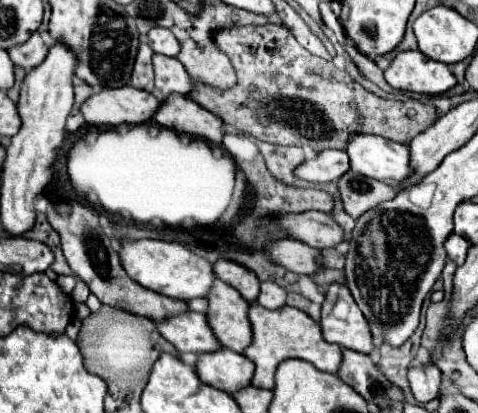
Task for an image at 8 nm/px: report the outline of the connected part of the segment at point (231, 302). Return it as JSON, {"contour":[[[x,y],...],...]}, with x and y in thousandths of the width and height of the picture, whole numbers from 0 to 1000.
{"contour":[[[456,673],[448,678],[439,712],[431,712],[431,726],[431,770],[460,838],[490,852],[510,852],[527,828],[527,799],[515,765],[519,731],[498,712],[494,697]]]}

